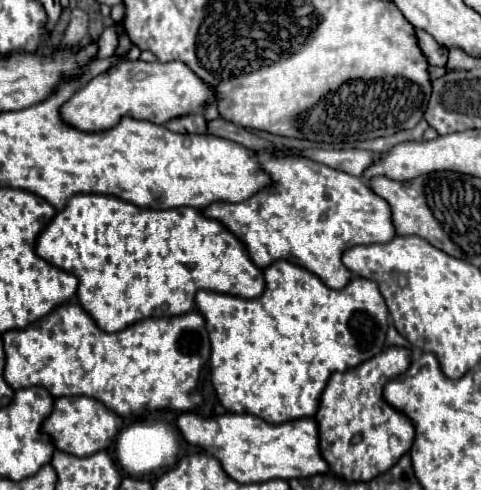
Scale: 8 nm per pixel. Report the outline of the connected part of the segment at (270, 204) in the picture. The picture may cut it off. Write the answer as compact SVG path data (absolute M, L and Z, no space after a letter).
M287 157L287 159L271 159L261 163L263 169L271 175L273 183L267 189L261 189L249 201L243 203L213 203L205 209L205 215L221 221L229 231L233 231L247 247L253 263L257 267L267 267L267 263L275 263L275 259L287 259L307 271L315 273L327 287L339 289L349 283L353 273L343 265L341 257L347 249L355 245L369 243L387 243L397 237L391 207L385 199L373 193L373 189L361 179L349 173L331 169L327 165L315 163L307 157Z

